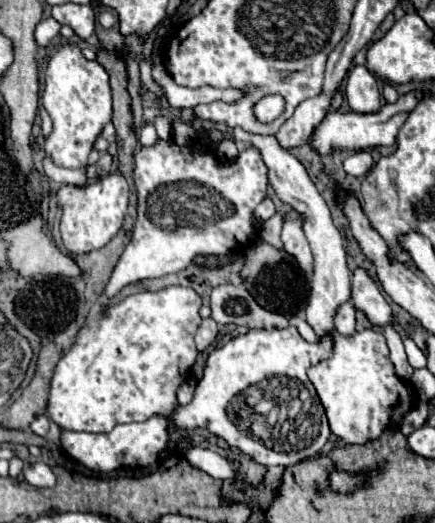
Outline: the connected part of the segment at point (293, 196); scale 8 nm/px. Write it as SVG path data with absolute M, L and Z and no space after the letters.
M235 130L233 132L233 140L235 142L251 142L255 148L261 150L261 156L265 160L267 166L267 176L269 176L269 184L273 186L275 194L279 196L281 202L289 204L303 220L303 232L311 244L313 256L315 256L315 278L311 280L311 293L307 302L305 312L312 315L315 330L317 334L327 334L333 330L333 322L331 322L331 310L335 310L335 306L339 306L339 302L347 302L351 296L351 272L347 268L347 256L343 250L343 240L341 240L341 232L335 228L333 220L331 220L331 212L329 206L325 204L325 200L321 198L321 194L317 192L315 184L311 182L311 178L307 176L305 166L291 156L287 150L283 150L273 136L253 136L247 134L243 130Z

